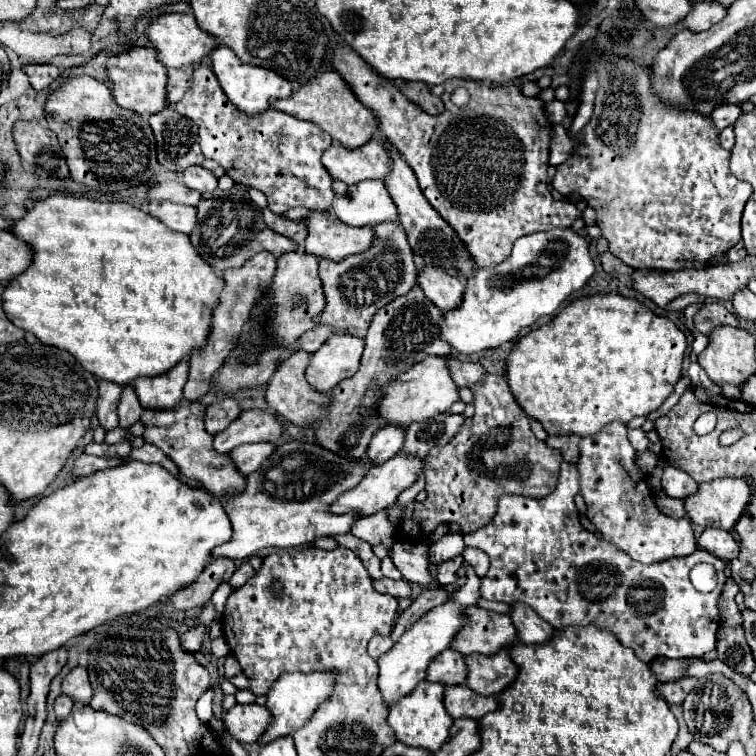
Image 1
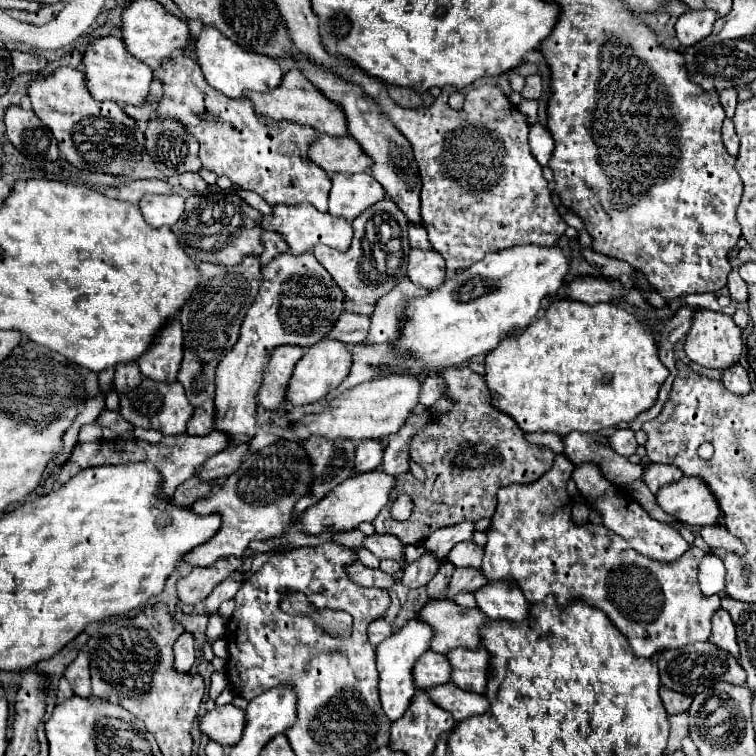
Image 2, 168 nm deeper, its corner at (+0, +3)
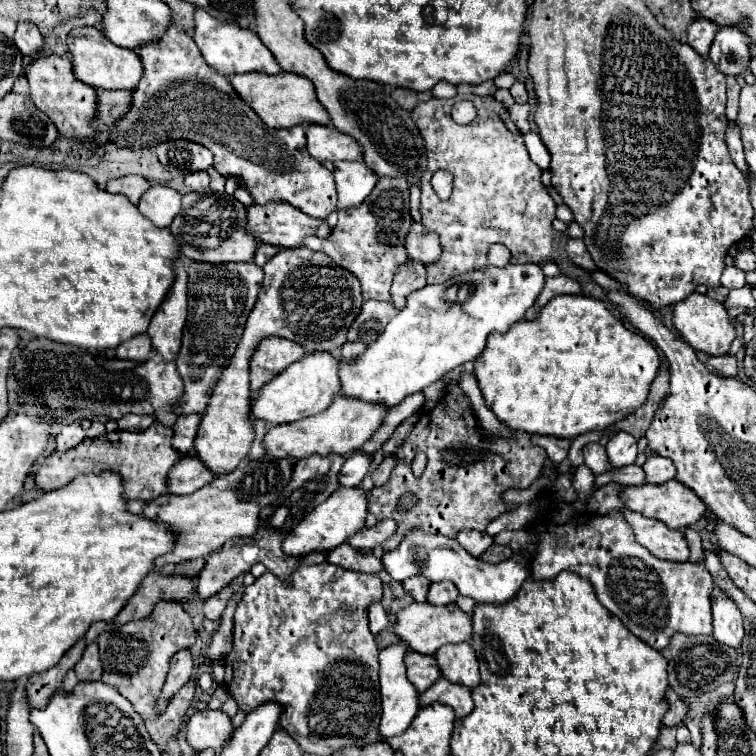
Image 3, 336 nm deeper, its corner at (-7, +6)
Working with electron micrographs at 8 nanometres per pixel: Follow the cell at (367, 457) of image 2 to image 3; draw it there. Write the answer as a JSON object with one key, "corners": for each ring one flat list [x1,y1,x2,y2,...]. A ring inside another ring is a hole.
{"corners":[[356,450,348,456,346,464,342,466,342,472,340,472,340,484,342,486,358,486,364,476,370,472,372,468,372,456,362,452,362,450]]}

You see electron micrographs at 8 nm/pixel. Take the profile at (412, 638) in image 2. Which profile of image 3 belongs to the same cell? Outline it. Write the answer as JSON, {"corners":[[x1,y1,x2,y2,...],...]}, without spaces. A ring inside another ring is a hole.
{"corners":[[400,640,398,644,386,646,384,650,380,650,380,694,382,694,382,718,380,718,380,734,388,740,392,736,402,734,412,718,416,716,420,702,418,702,418,692,414,688,414,684,408,680,406,676,406,668,404,668,404,656,408,652,408,646,404,644,404,640]]}

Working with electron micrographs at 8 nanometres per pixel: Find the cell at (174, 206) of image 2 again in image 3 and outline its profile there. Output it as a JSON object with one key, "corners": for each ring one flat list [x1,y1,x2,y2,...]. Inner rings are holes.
{"corners":[[152,186,138,202,138,210,144,218,148,218,154,226,166,228,170,226,172,218,180,212,182,206,182,194,168,186]]}

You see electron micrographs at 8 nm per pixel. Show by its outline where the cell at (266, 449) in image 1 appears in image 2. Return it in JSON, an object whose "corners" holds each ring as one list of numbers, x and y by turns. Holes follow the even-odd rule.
{"corners":[[241,445,241,447,229,447,229,449,223,449,221,453,217,455,211,455,203,465,201,469,197,471,197,477,205,483,211,483,223,475,231,475,233,471,237,471,237,467,241,465,241,461,245,459,247,455,247,445]]}

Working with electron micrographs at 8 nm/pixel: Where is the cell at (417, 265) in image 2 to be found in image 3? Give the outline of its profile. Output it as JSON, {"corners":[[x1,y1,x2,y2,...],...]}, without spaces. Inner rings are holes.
{"corners":[[412,224,404,246,408,250,408,258,420,260,422,264,434,264,442,256,436,232,428,232,422,224]]}

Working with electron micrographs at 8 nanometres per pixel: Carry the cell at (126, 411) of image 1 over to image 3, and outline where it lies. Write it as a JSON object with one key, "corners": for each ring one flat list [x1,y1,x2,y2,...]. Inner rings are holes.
{"corners":[[146,334,136,336,116,348,116,356,120,360,138,360,140,364,150,356,150,352,152,352,152,346,150,346,150,338]]}

